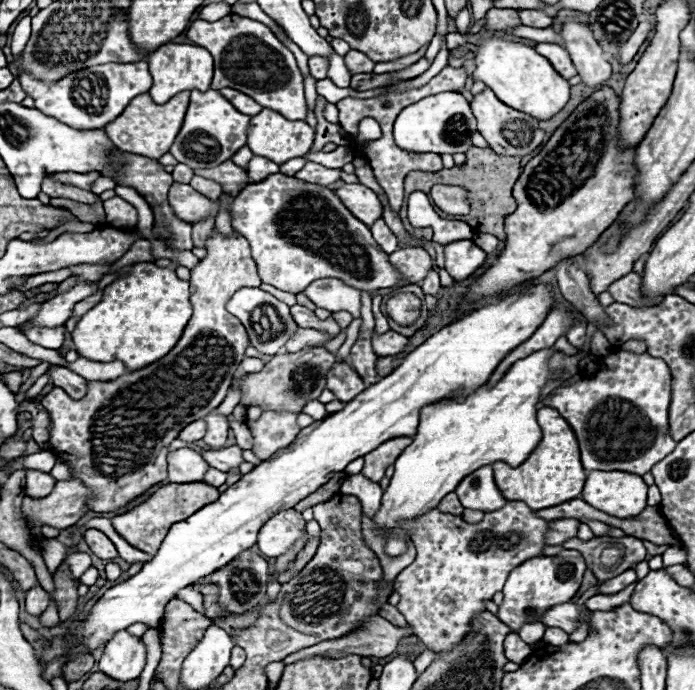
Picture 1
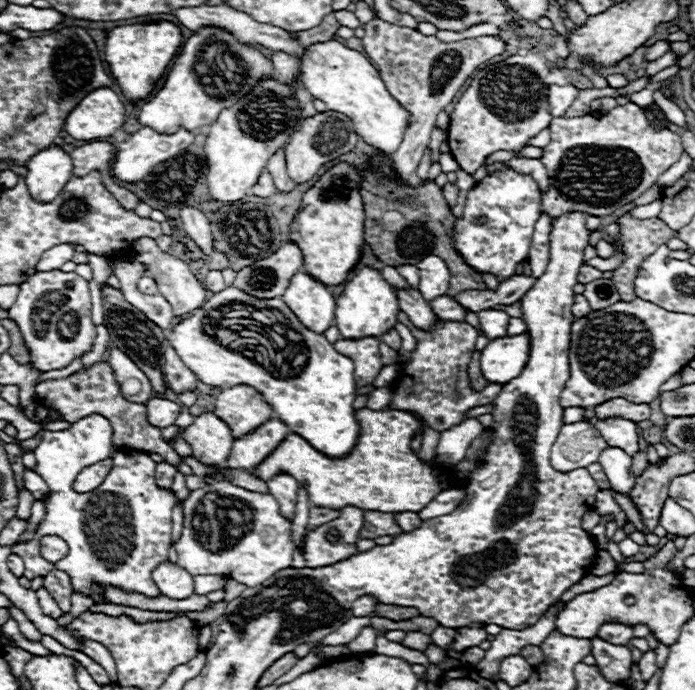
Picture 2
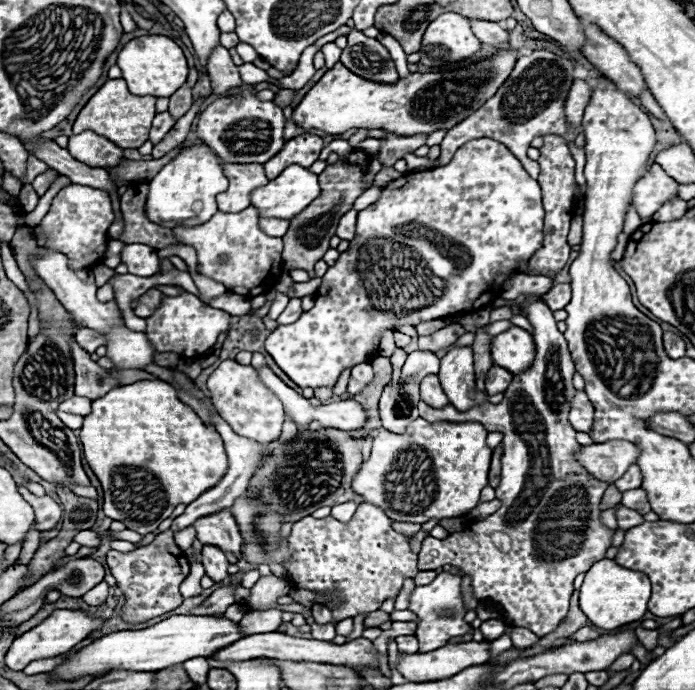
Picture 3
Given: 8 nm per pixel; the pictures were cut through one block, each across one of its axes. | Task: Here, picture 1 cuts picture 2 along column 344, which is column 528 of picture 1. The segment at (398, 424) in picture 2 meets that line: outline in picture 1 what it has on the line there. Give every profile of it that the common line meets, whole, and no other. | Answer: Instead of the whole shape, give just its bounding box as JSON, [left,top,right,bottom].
[494,406,586,510]

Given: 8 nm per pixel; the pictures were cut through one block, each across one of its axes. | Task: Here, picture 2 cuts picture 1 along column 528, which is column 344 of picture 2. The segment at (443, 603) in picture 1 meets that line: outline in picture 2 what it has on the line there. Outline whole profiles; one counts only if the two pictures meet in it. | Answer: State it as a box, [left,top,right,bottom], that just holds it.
[304,508,364,566]

